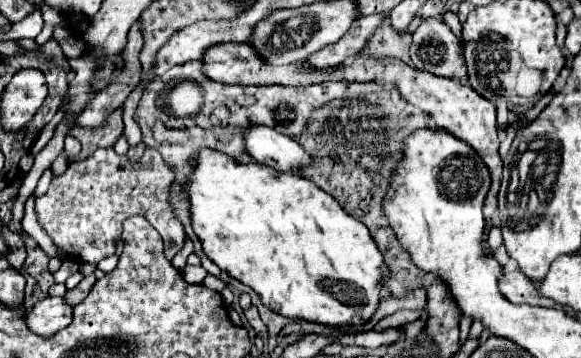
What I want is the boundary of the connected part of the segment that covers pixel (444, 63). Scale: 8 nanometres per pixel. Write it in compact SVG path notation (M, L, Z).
M441 16L427 18L411 34L409 56L417 70L431 72L435 76L445 76L467 84L465 58L459 52L459 40L449 30Z

